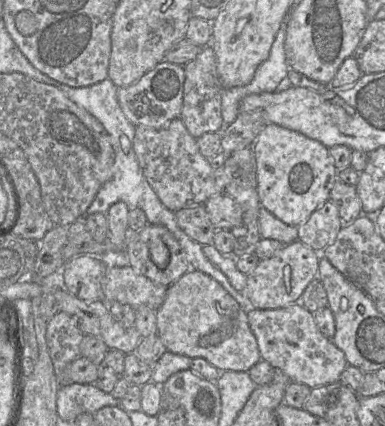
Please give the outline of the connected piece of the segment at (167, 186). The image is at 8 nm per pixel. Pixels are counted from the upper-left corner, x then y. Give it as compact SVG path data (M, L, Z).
M181 117L171 120L161 129L136 125L133 149L148 183L160 201L174 213L183 208L204 204L214 195L225 194L224 191L226 186L234 178L250 176L250 174L254 172L255 156L252 146L247 146L243 149L232 152L221 167L213 167L209 160L201 154L197 144L197 139L188 132Z

